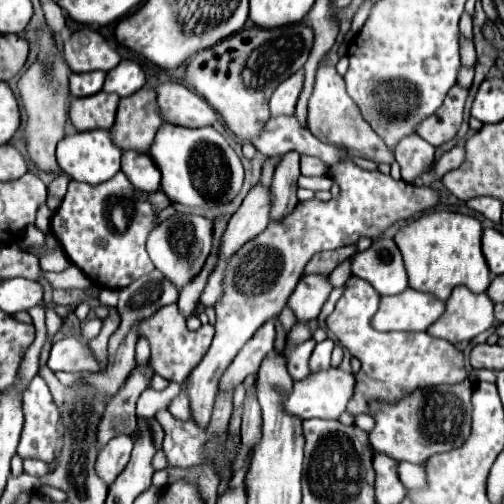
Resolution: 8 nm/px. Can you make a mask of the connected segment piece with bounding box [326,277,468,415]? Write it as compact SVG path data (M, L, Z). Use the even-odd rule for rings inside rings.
M350 277L342 299L336 309L328 315L326 323L334 337L346 347L360 363L362 369L356 373L356 393L348 405L352 415L372 415L370 401L398 403L414 389L436 387L436 385L456 385L462 383L468 373L464 369L464 355L448 341L436 339L428 333L380 333L370 325L372 315L378 309L380 295L358 277Z

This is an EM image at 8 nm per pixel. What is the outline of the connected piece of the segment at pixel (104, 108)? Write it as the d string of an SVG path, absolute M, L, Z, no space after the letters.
M96 93L82 99L72 99L70 103L70 121L76 131L92 129L110 129L114 123L116 107L120 97L114 93Z

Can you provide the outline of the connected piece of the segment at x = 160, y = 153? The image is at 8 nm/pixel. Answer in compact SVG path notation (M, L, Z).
M162 123L150 147L150 157L162 173L162 191L168 195L168 199L194 211L212 209L220 203L230 203L244 181L240 157L212 125L190 129Z

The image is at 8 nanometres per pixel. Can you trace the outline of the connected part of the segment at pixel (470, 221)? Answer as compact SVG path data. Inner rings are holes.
M432 211L394 235L408 273L408 285L416 291L432 293L440 301L446 301L456 285L466 285L472 293L488 289L492 275L482 255L480 239L482 225L478 219L450 211Z

